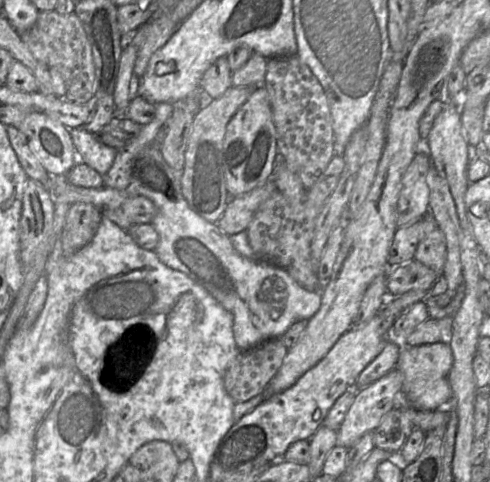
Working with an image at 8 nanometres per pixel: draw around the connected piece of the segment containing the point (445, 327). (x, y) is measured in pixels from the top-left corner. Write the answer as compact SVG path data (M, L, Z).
M453 316L441 319L429 318L416 326L405 338L406 346L417 346L444 342L449 344L452 337Z

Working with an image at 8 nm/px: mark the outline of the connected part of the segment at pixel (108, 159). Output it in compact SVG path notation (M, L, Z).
M85 127L69 129L78 154L78 162L83 162L105 176L111 168L117 150L98 140L95 134Z

